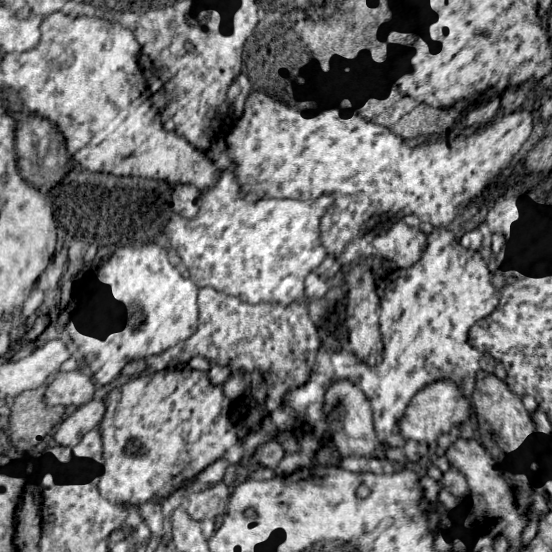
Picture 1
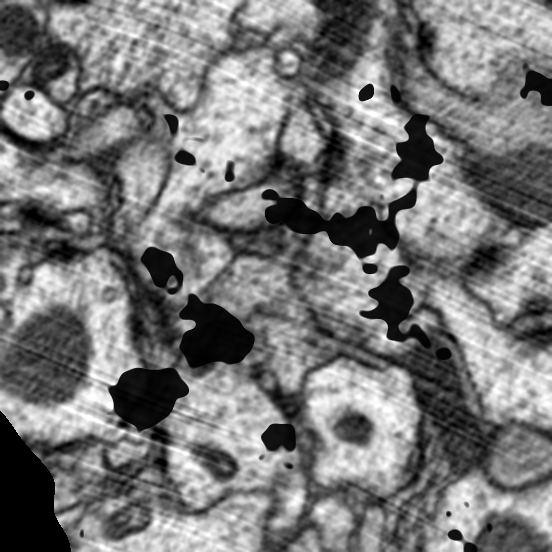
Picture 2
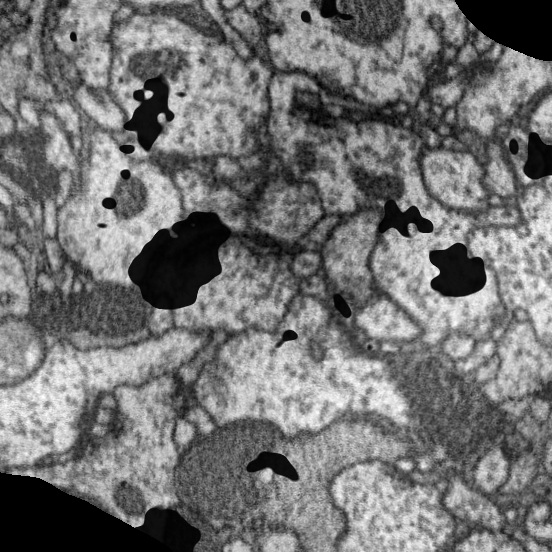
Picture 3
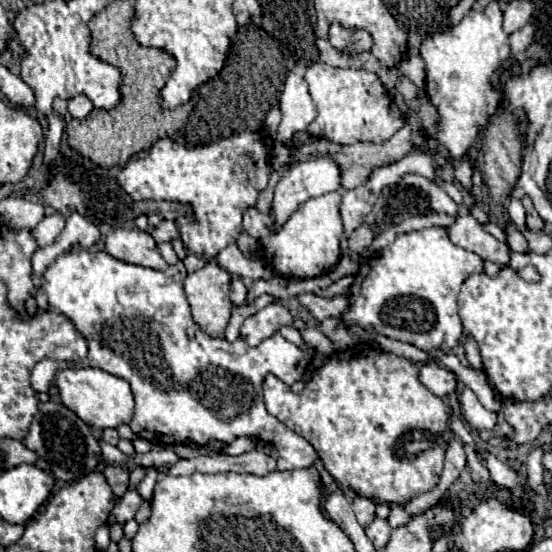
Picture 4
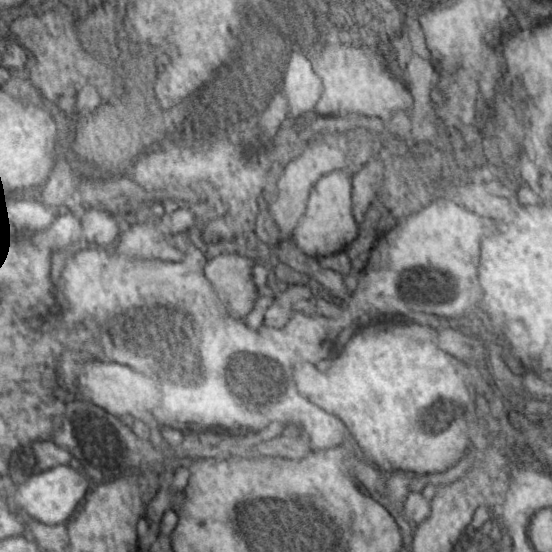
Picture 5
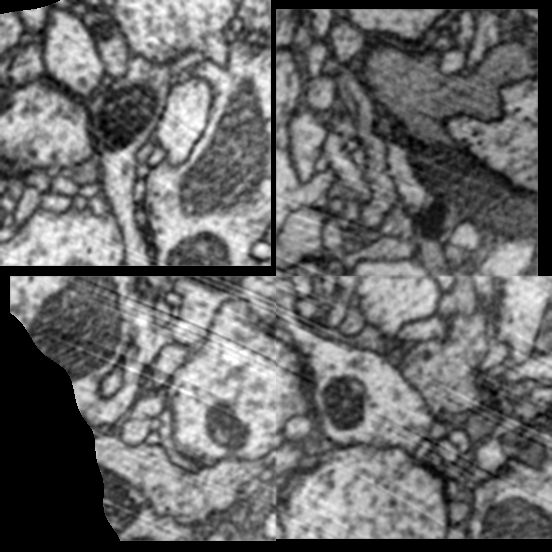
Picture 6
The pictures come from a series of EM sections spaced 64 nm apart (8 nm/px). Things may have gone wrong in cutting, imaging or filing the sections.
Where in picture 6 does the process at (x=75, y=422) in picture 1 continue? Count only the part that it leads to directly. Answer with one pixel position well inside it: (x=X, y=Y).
(x=297, y=428)

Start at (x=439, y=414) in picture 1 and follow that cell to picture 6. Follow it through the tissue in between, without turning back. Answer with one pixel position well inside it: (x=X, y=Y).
(x=185, y=117)

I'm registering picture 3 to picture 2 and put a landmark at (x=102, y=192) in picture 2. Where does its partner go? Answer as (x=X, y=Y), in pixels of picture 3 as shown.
(x=457, y=133)

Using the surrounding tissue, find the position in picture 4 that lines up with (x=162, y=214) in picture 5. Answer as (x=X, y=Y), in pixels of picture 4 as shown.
(x=147, y=222)

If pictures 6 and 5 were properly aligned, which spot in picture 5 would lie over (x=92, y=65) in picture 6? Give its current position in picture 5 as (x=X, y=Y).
(x=60, y=476)

